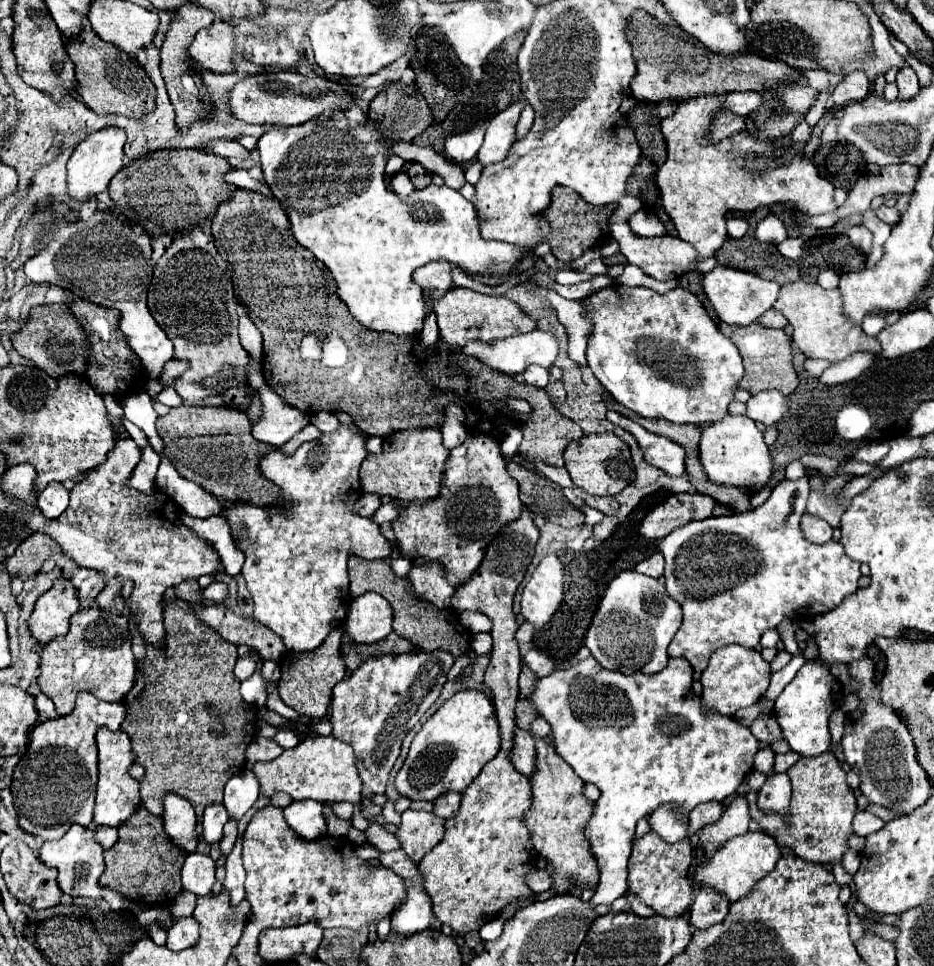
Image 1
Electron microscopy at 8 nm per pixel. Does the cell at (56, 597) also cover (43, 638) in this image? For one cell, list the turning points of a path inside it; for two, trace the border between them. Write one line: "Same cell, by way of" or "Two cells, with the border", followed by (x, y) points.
Same cell, by way of (51, 618)

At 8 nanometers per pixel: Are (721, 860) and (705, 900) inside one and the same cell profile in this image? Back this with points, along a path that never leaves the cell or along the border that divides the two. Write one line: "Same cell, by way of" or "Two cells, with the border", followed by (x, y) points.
Two cells, with the border (697, 888), (712, 888), (713, 890), (715, 890), (715, 892), (721, 894), (721, 896), (726, 896), (727, 900), (731, 903)

